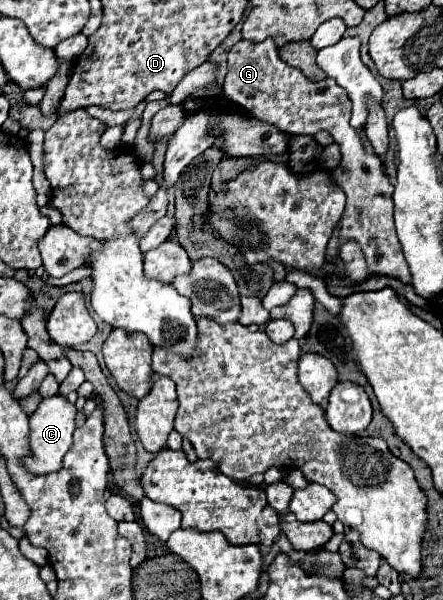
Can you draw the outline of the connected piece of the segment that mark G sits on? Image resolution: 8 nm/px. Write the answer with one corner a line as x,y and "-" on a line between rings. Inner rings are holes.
272,39
262,43
236,43
228,53
228,75
224,79
224,95
238,103
240,107
248,109
256,119
266,119
274,123
280,131
292,135
316,135
318,131
328,131
334,141
340,145
342,163
338,173
330,175
330,179
346,193
346,209
342,219
336,223
334,233
328,241
326,261
340,263
340,247
346,241
356,241
366,257
366,265
370,273
390,275
400,279
404,285
412,281
408,263
404,259
400,241
394,229
394,203
392,191
394,185
384,175
382,163
376,155
366,153
358,133
350,127
350,99
334,79
324,81
310,81
302,75
302,71
286,65
280,55
278,47
274,47

